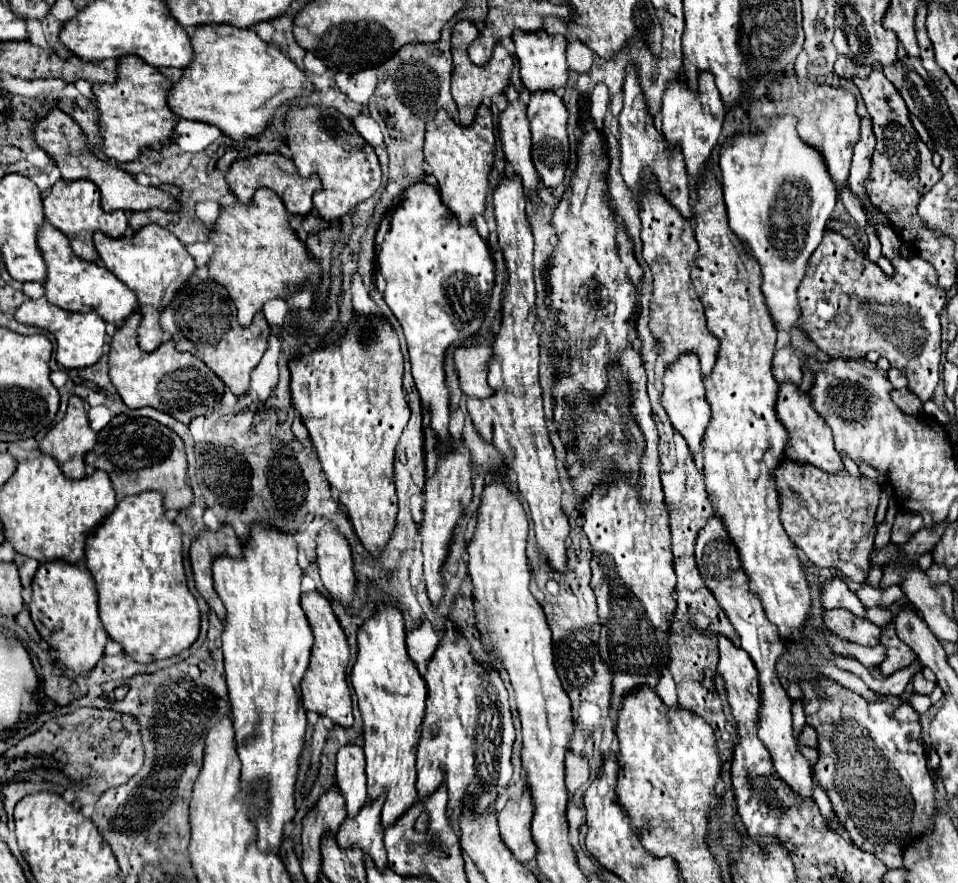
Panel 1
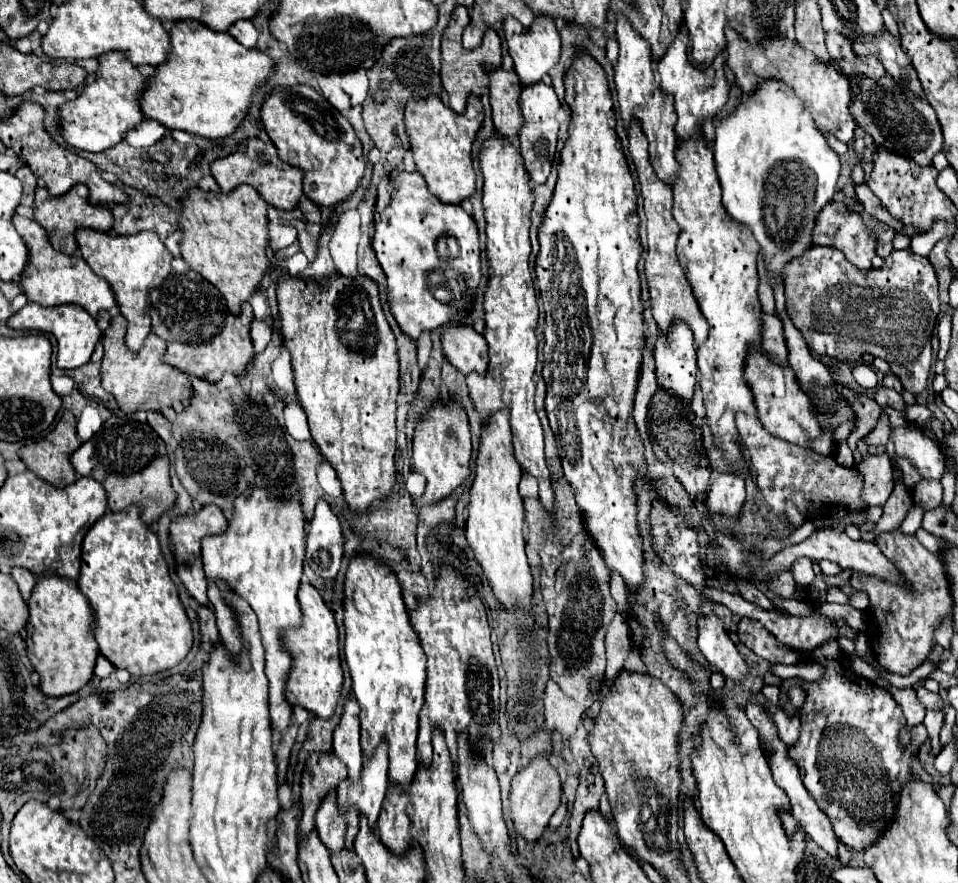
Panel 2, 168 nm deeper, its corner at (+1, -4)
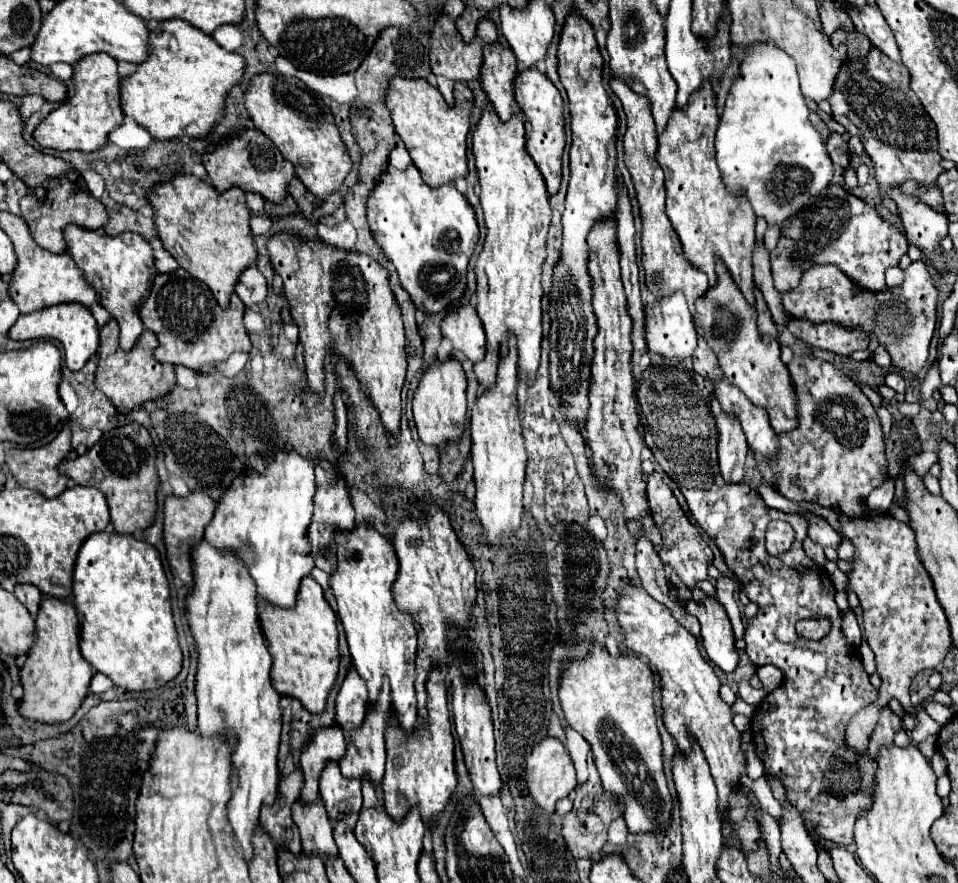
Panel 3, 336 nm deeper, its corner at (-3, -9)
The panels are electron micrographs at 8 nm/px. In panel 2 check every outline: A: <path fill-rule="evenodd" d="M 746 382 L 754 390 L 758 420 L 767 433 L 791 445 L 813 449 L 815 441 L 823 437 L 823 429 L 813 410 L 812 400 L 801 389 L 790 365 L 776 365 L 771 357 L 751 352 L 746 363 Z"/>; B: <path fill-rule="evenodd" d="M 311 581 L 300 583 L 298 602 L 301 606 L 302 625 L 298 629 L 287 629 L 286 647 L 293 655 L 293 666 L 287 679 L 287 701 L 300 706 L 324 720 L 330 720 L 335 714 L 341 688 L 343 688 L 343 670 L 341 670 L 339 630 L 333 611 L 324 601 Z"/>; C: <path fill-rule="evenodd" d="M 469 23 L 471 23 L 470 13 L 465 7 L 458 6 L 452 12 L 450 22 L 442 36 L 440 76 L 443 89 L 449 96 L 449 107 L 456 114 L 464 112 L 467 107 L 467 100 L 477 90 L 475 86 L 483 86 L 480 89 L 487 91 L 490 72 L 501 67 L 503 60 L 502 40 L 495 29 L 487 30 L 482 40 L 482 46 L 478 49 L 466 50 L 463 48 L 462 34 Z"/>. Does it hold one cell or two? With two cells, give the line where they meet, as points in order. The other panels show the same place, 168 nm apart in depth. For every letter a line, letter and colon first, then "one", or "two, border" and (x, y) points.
A: one
B: one
C: one

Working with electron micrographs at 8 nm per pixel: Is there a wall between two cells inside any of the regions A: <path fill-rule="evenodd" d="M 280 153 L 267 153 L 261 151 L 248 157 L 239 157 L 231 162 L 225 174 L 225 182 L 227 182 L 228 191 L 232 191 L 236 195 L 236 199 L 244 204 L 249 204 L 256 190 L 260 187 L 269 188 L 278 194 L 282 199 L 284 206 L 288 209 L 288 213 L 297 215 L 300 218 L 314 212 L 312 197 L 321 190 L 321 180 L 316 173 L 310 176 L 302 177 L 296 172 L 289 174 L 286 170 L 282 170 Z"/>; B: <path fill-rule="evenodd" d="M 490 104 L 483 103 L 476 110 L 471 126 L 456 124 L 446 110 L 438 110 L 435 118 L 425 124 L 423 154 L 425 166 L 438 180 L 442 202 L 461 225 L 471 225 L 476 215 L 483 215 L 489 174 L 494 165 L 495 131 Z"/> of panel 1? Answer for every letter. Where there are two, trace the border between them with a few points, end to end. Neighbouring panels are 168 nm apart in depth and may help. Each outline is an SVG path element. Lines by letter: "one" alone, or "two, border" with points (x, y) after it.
A: one
B: one

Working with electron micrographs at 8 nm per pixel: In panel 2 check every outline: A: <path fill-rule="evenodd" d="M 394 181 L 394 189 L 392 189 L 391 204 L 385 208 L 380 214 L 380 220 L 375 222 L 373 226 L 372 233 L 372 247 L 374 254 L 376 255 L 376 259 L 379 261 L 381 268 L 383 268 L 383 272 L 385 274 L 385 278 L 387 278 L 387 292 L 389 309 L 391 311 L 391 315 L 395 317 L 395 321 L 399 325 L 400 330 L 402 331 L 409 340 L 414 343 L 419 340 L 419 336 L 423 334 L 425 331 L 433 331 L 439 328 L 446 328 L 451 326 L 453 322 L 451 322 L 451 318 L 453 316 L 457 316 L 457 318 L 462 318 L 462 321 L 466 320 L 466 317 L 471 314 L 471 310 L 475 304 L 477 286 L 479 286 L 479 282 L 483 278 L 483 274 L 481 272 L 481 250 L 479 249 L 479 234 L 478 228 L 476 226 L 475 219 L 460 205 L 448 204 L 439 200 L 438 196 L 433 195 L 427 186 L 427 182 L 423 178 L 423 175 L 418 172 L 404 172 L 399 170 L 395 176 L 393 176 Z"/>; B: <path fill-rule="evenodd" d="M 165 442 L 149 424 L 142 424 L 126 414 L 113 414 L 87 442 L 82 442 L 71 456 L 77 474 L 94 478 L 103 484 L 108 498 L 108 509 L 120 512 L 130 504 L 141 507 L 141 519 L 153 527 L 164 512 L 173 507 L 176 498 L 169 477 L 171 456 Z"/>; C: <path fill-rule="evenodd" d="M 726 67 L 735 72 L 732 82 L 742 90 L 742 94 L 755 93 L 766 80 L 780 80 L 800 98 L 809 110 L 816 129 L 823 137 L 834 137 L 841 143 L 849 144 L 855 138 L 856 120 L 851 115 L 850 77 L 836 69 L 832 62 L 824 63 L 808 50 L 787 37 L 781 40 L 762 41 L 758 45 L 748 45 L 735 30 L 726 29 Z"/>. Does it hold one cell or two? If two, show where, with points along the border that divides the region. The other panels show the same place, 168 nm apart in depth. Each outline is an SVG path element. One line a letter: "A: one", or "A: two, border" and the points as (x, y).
A: one
B: one
C: one

